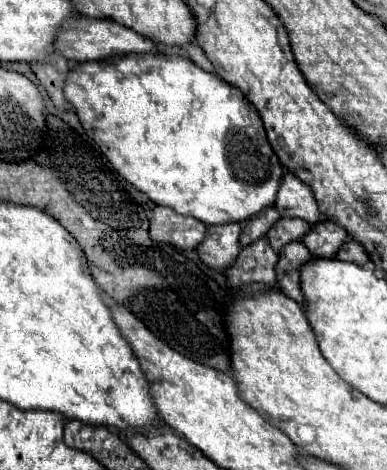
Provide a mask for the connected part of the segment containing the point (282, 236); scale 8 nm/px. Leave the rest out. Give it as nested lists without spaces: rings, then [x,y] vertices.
[[[282,217],[278,223],[266,233],[266,239],[274,251],[280,251],[286,243],[294,239],[302,239],[308,233],[310,223],[296,217]]]

